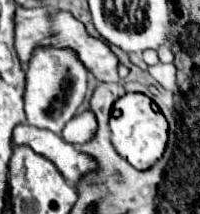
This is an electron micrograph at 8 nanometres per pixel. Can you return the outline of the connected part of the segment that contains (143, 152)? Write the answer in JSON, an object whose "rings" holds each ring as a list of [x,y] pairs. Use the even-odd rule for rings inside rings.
{"rings":[[[127,93],[119,101],[115,101],[115,109],[119,111],[117,117],[111,117],[109,127],[113,147],[121,157],[125,157],[135,169],[145,171],[149,169],[165,151],[167,145],[167,121],[161,111],[155,111],[153,101],[141,93]]]}

